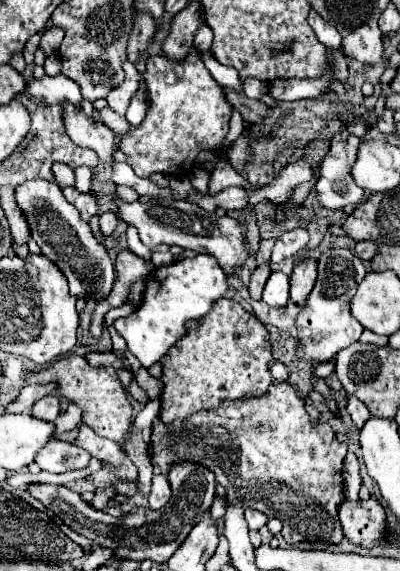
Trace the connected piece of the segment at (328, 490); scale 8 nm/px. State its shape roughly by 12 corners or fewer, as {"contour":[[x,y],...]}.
{"contour":[[290,383],[152,423],[282,537],[342,541],[346,445]]}

